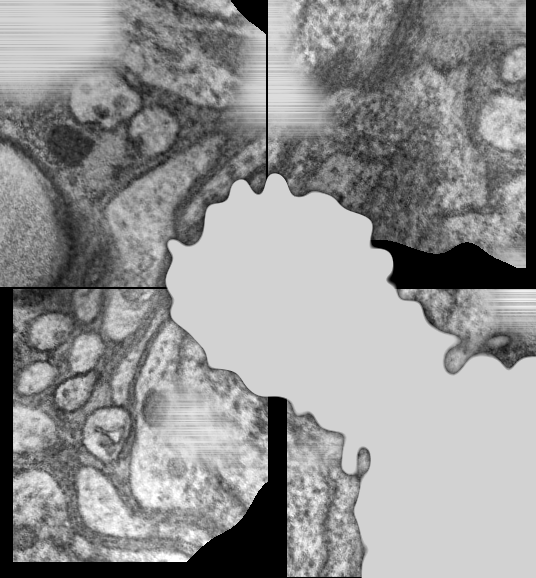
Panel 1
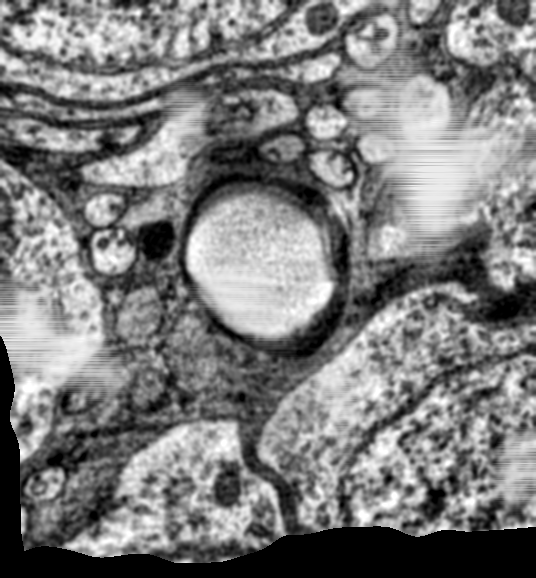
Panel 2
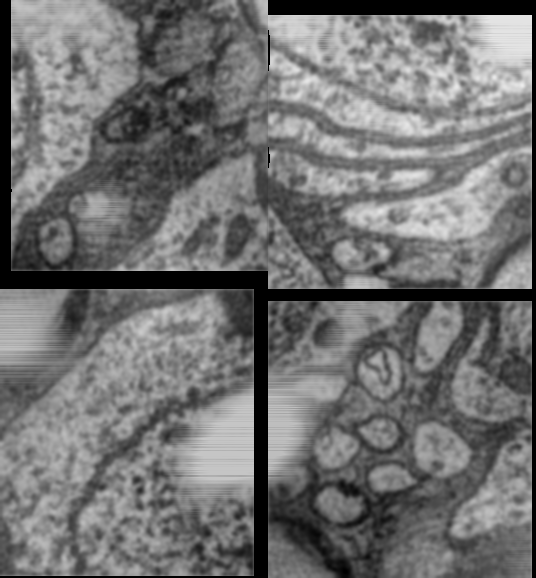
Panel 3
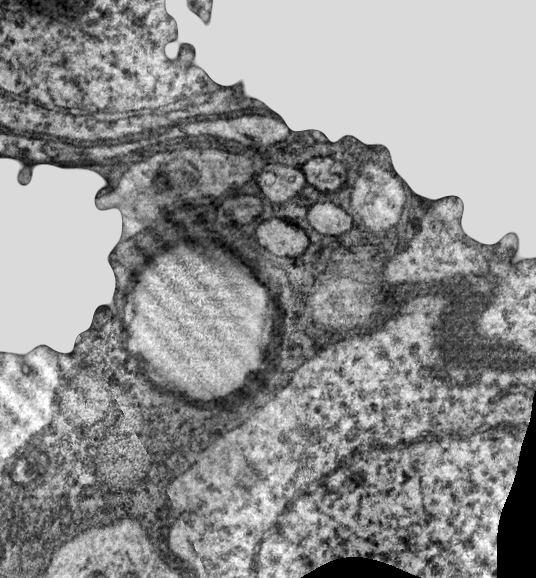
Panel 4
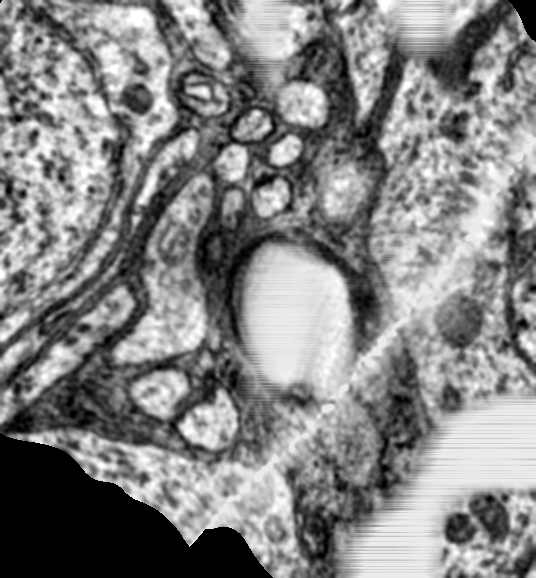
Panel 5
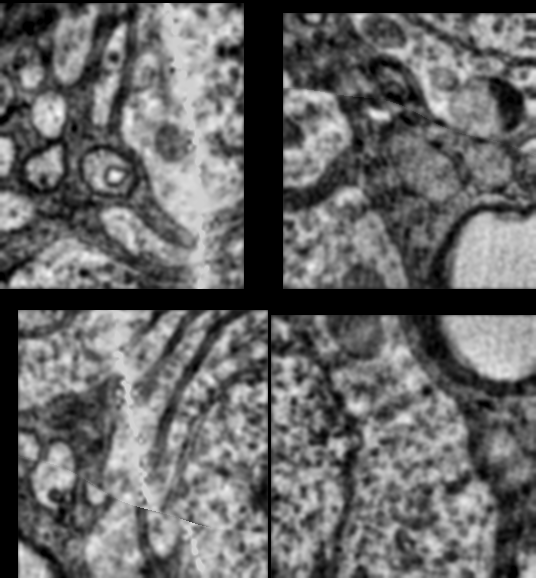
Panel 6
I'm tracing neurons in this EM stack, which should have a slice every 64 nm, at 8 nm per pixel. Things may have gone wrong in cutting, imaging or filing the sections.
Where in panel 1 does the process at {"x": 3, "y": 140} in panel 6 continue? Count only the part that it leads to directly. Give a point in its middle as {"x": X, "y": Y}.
{"x": 35, "y": 378}

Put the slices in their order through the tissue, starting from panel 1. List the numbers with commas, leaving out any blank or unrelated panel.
1, 2, 3, 4, 5, 6

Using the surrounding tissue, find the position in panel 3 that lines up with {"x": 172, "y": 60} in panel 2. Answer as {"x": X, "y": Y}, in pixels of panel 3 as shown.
{"x": 465, "y": 108}

